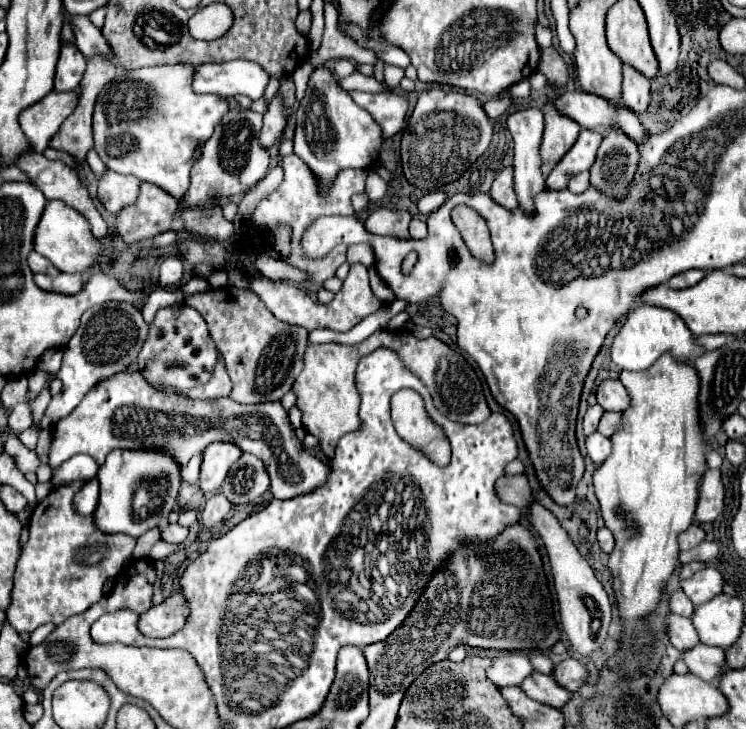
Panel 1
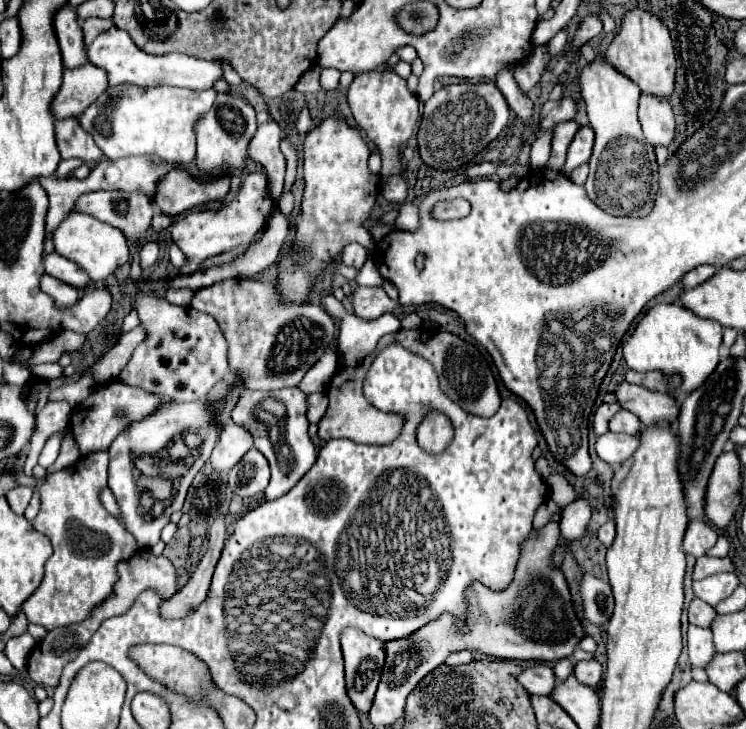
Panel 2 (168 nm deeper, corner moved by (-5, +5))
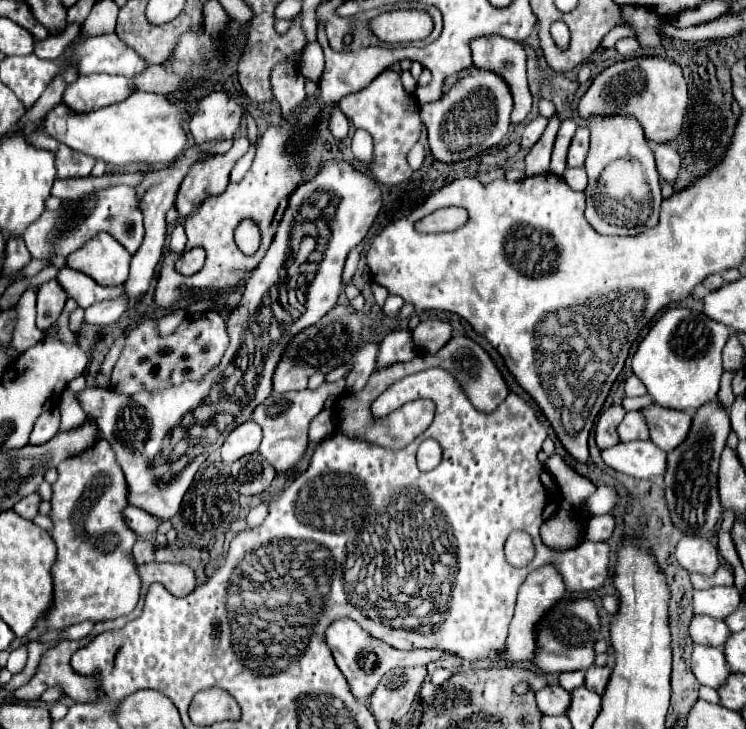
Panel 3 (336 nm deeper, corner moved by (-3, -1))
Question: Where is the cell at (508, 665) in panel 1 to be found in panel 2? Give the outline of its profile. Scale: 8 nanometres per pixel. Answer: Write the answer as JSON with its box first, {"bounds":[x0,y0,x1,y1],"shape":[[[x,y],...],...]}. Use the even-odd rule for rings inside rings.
{"bounds":[520,665,556,695],"shape":[[[534,665],[522,671],[520,683],[532,695],[550,695],[556,685],[556,675],[550,665]]]}

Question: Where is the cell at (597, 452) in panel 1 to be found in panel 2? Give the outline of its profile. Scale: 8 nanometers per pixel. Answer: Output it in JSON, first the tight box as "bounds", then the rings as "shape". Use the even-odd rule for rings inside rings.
{"bounds":[596,433,640,467],"shape":[[[612,433],[598,437],[596,441],[596,453],[602,461],[610,463],[612,467],[620,467],[626,459],[634,455],[634,451],[640,447],[640,439],[636,435],[628,433]]]}

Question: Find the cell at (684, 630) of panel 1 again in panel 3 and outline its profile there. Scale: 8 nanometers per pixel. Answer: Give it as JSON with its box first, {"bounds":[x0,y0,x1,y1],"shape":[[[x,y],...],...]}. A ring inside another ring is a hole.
{"bounds":[692,643,730,689],"shape":[[[694,643],[692,671],[702,685],[708,685],[714,689],[718,689],[730,673],[726,667],[724,653],[718,651],[716,647],[702,647],[700,643]]]}

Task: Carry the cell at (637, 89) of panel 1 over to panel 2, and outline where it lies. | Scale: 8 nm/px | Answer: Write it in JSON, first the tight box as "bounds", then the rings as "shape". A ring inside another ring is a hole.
{"bounds":[638,95,676,147],"shape":[[[642,95],[638,117],[648,143],[662,145],[662,147],[668,147],[672,143],[676,123],[668,101],[656,101],[656,97]]]}

